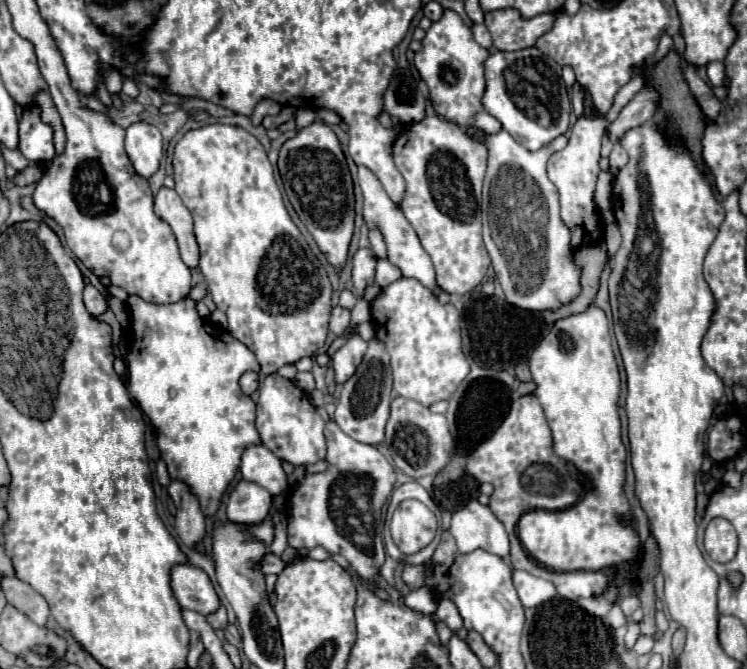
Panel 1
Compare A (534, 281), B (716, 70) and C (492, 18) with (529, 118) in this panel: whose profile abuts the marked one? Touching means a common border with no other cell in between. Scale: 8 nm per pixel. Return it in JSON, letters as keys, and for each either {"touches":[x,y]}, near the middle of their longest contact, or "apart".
{"A":{"touches":[526,147]},"B":"apart","C":{"touches":[517,49]}}

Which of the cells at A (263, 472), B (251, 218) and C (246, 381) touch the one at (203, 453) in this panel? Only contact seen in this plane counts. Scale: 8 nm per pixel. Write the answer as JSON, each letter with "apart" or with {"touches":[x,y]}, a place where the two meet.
{"A":{"touches":[243,451]},"B":{"touches":[250,351]},"C":{"touches":[240,378]}}

